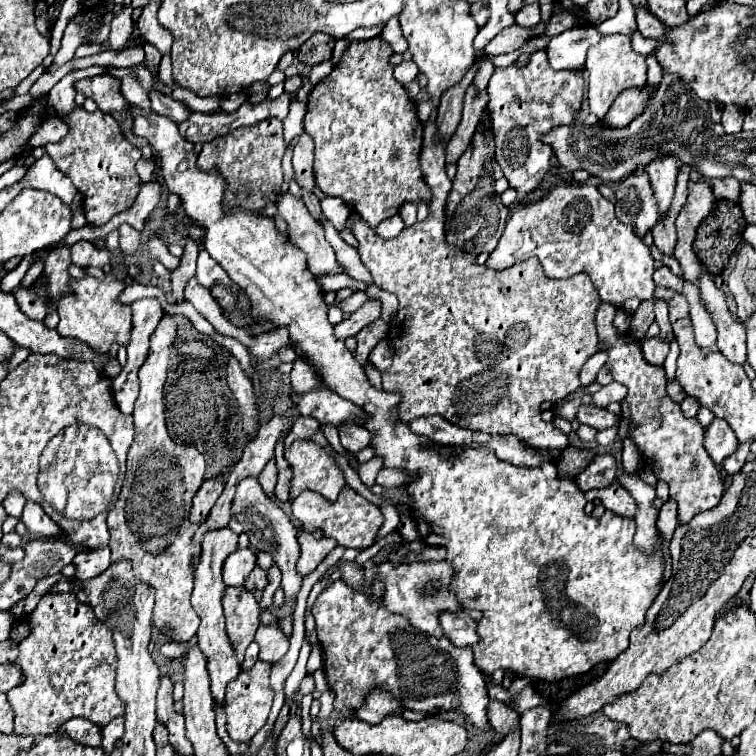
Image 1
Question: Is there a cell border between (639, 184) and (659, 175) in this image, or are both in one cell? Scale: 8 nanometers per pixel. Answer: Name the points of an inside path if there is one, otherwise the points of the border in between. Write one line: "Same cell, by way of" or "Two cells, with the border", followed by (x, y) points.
Two cells, with the border (645, 170), (646, 173), (648, 173), (649, 175), (653, 196), (655, 197), (655, 202), (658, 206), (659, 222)

